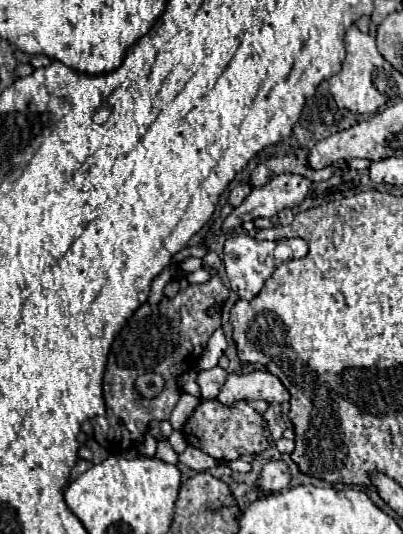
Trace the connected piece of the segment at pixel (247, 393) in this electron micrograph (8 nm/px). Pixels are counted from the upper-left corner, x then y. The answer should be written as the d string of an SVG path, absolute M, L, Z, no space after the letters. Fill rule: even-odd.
M255 370L241 376L229 374L219 392L219 402L231 404L237 400L265 400L269 404L281 404L289 400L289 392L271 372Z

